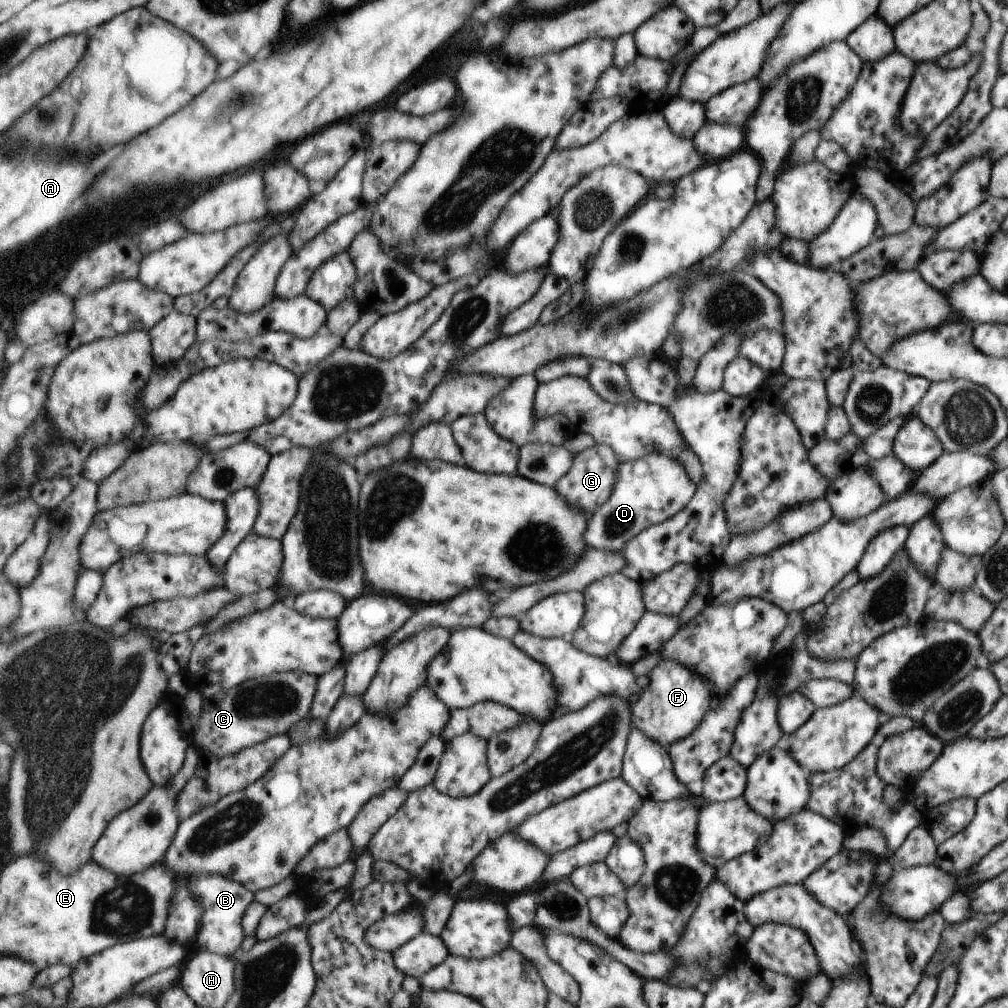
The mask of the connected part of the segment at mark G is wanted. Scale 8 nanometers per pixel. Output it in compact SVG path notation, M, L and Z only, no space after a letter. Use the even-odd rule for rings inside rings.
M594 444L576 455L571 470L559 481L556 488L565 496L566 501L581 510L585 509L592 515L609 498L616 483L615 474L618 464L612 449L607 445Z

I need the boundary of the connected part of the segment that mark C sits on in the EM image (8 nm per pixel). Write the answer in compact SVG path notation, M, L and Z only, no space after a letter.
M289 671L245 681L213 698L203 700L193 745L206 751L209 758L221 758L236 755L244 748L274 736L287 735L297 723L310 716L318 687L317 675Z

